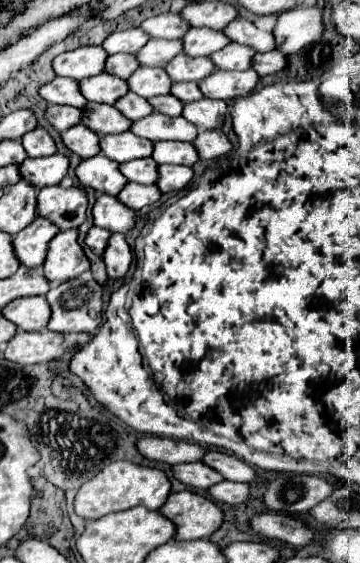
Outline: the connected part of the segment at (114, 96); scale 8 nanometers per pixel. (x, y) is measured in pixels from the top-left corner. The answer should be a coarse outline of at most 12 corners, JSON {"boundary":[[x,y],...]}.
{"boundary":[[107,72],[83,78],[87,100],[115,104],[129,92],[125,80]]}

